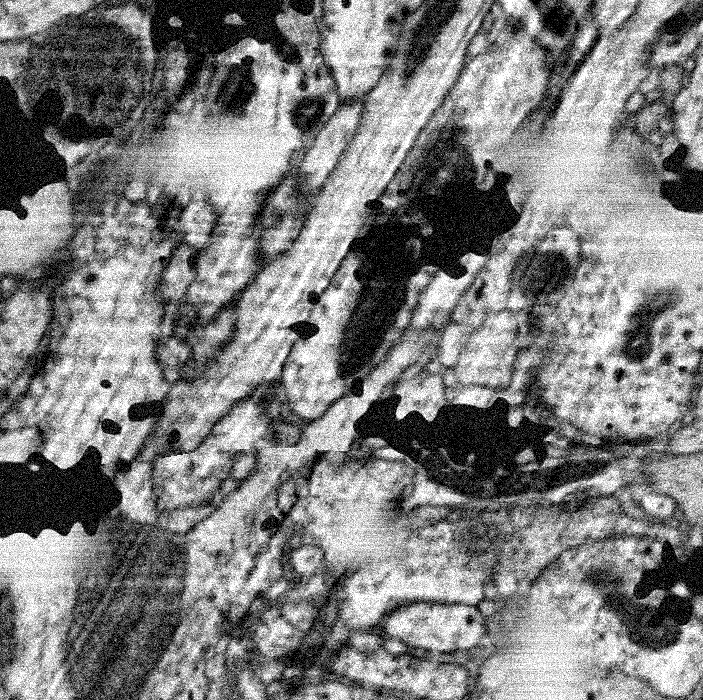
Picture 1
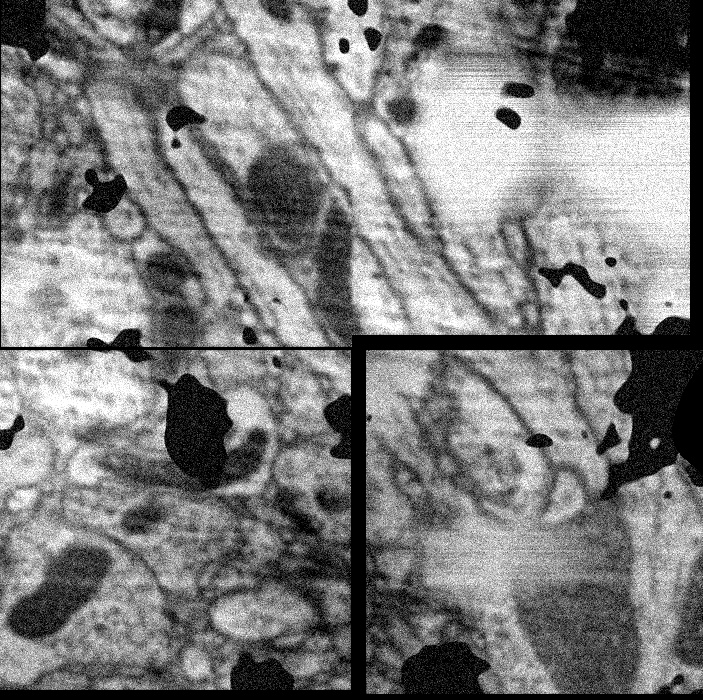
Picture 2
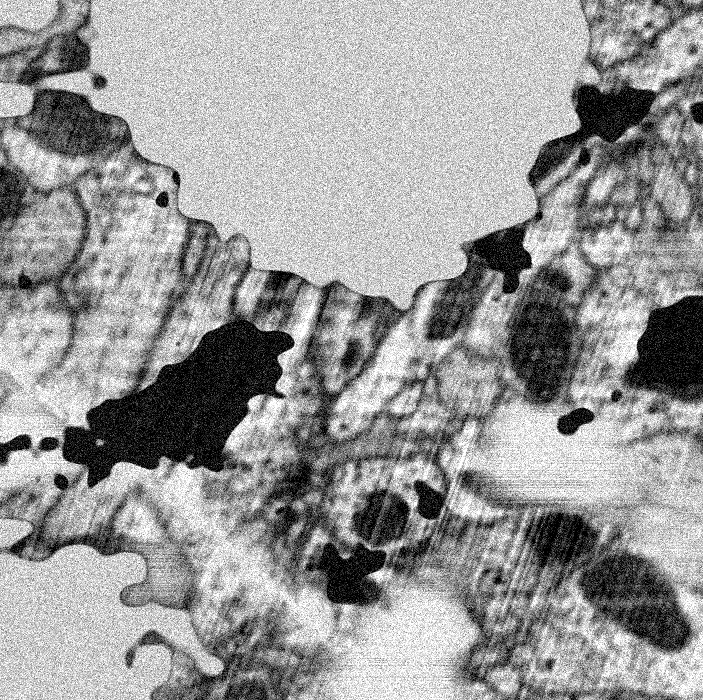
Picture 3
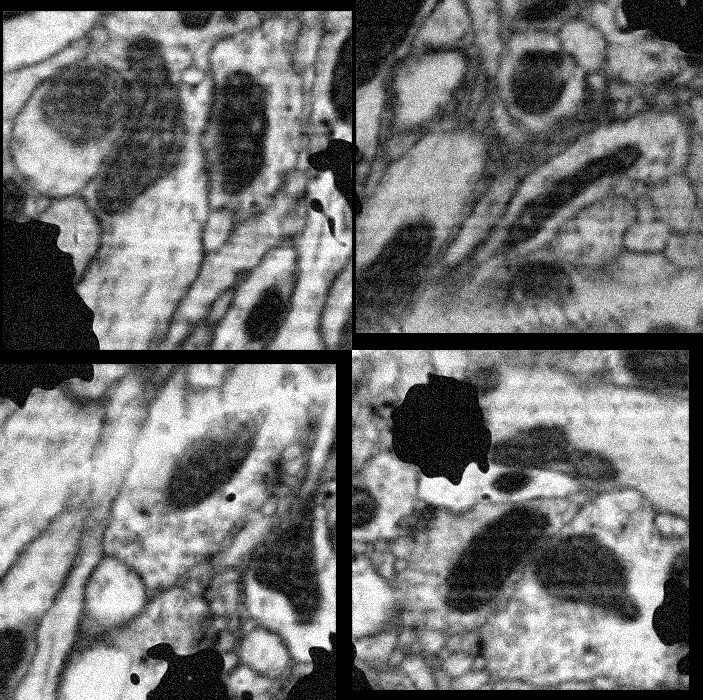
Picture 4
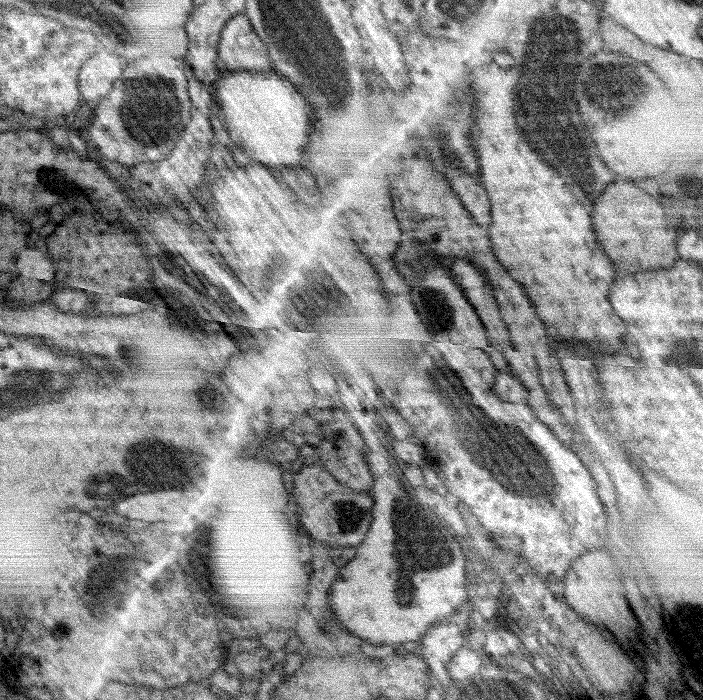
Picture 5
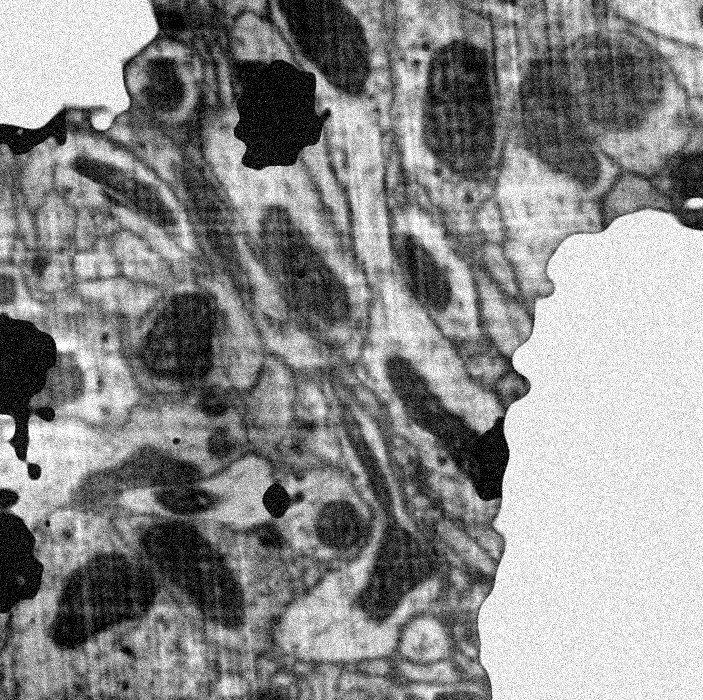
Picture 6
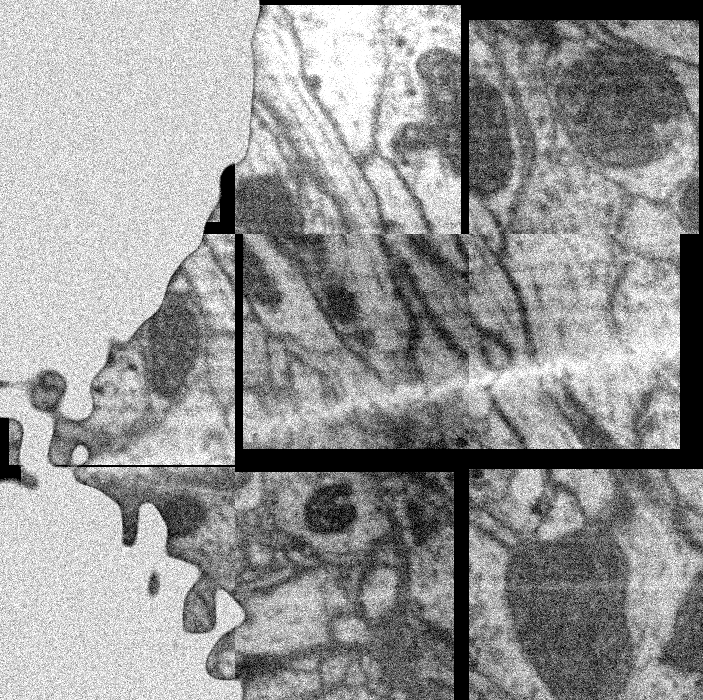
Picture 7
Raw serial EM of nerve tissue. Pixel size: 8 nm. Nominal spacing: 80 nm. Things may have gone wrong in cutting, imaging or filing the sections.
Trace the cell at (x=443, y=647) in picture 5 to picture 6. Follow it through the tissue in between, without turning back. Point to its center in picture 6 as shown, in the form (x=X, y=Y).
(x=425, y=640)

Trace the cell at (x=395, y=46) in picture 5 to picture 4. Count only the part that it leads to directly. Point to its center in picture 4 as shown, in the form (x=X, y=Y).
(x=308, y=39)

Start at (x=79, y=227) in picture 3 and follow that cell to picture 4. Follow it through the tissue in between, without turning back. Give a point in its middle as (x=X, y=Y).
(x=67, y=235)

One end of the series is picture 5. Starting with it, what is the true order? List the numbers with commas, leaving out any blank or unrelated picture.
5, 4, 6, 3, 7, 2, 1

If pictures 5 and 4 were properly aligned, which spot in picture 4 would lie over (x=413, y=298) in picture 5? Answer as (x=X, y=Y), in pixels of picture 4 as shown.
(x=284, y=316)

